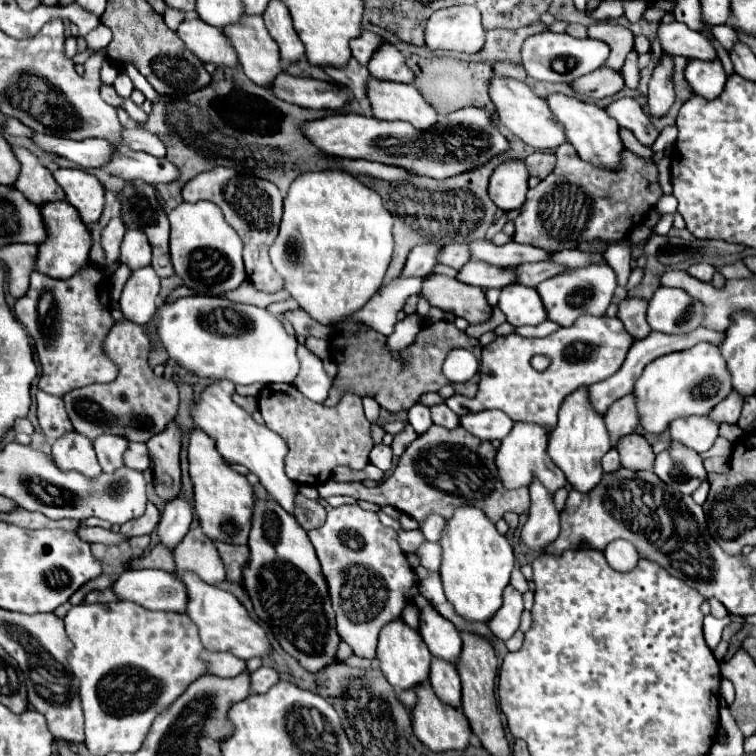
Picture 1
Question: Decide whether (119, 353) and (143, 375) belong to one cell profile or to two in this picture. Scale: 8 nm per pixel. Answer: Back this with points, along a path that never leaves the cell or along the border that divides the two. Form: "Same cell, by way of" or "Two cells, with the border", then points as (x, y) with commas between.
Same cell, by way of (135, 363)

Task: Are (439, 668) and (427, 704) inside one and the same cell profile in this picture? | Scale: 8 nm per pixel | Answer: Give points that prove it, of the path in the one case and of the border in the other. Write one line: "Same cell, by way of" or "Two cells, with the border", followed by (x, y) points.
Two cells, with the border (429, 679), (431, 681), (431, 686), (433, 687), (434, 693), (438, 696), (438, 699), (441, 699), (444, 703), (447, 703), (452, 707), (461, 708)

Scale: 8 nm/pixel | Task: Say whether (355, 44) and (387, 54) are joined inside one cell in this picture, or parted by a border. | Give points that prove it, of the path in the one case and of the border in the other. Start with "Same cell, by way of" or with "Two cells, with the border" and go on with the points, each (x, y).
Two cells, with the border (366, 66), (370, 62), (370, 57), (374, 54), (374, 51), (377, 51), (378, 47), (382, 45), (382, 43), (385, 43), (386, 41)

